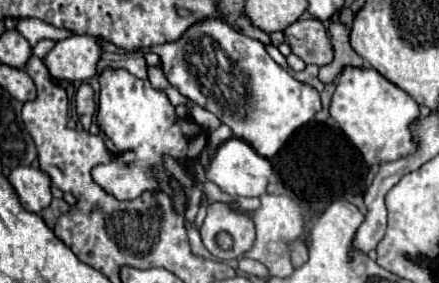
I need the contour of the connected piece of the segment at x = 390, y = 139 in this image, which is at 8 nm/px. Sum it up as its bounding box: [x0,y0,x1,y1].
[329,66,419,164]

